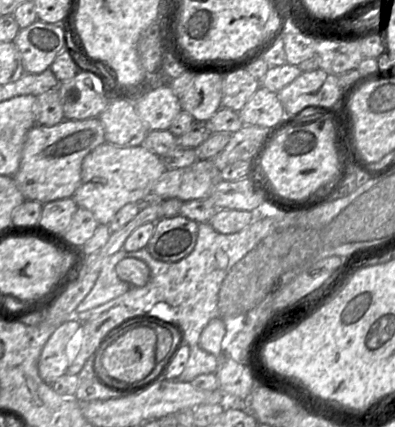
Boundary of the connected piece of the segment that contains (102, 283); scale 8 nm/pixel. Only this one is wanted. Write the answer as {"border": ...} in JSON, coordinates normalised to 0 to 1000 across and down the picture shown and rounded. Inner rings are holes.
{"border":[[[309,581],[271,607],[235,677],[200,712],[192,733],[208,733],[223,724],[266,712],[327,679],[329,667],[306,656],[291,632],[296,618],[322,604],[334,602],[324,602],[324,590]]]}

